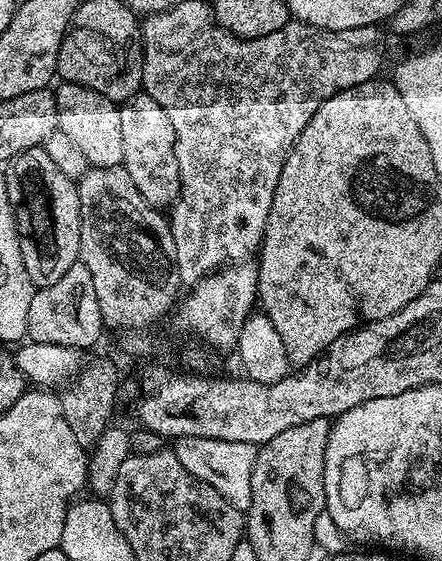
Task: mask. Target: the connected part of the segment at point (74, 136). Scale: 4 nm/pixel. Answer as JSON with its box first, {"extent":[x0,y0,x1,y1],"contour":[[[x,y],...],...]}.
{"extent":[54,82,124,168],"contour":[[[61,82],[59,86],[60,88],[55,88],[54,91],[56,111],[60,114],[58,130],[66,133],[66,137],[70,137],[70,141],[74,141],[74,145],[78,145],[78,149],[82,149],[82,154],[86,156],[86,161],[92,167],[119,168],[124,161],[120,107],[113,100],[109,99],[108,96],[100,95],[97,91],[91,91],[77,83]]]}

